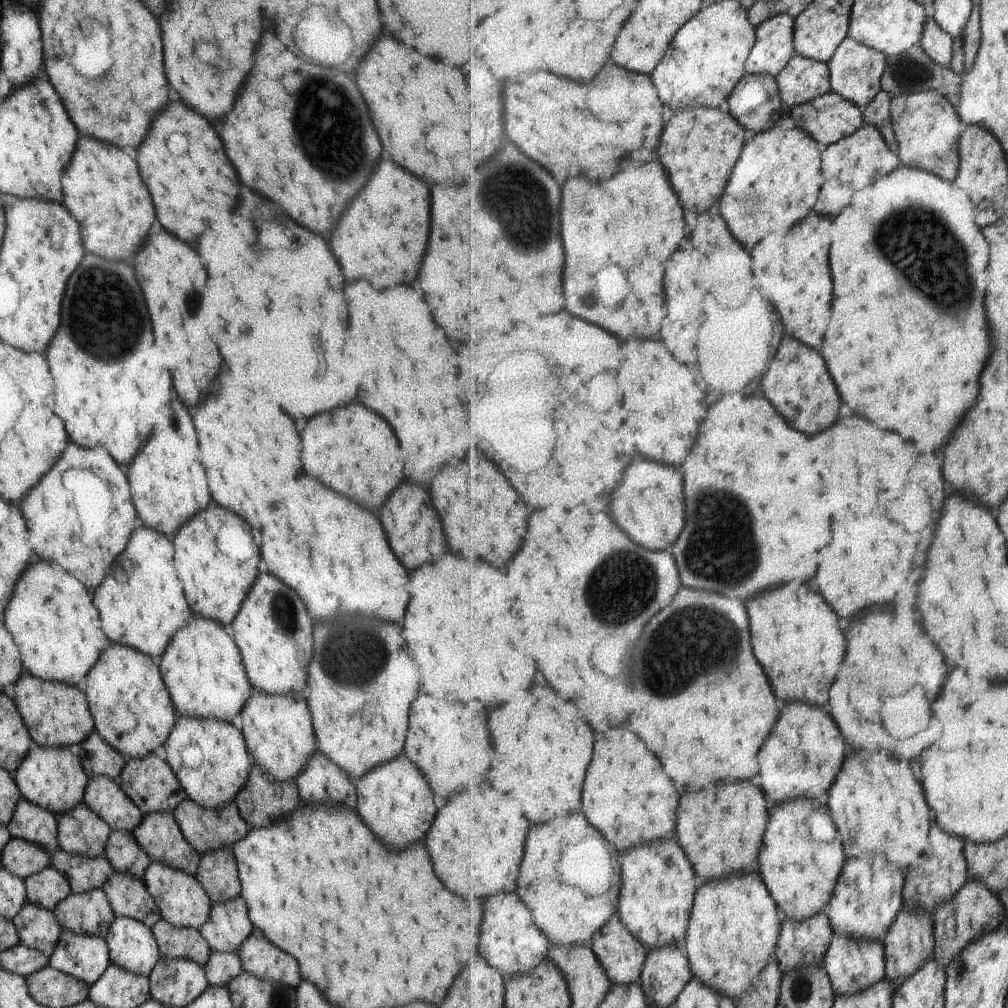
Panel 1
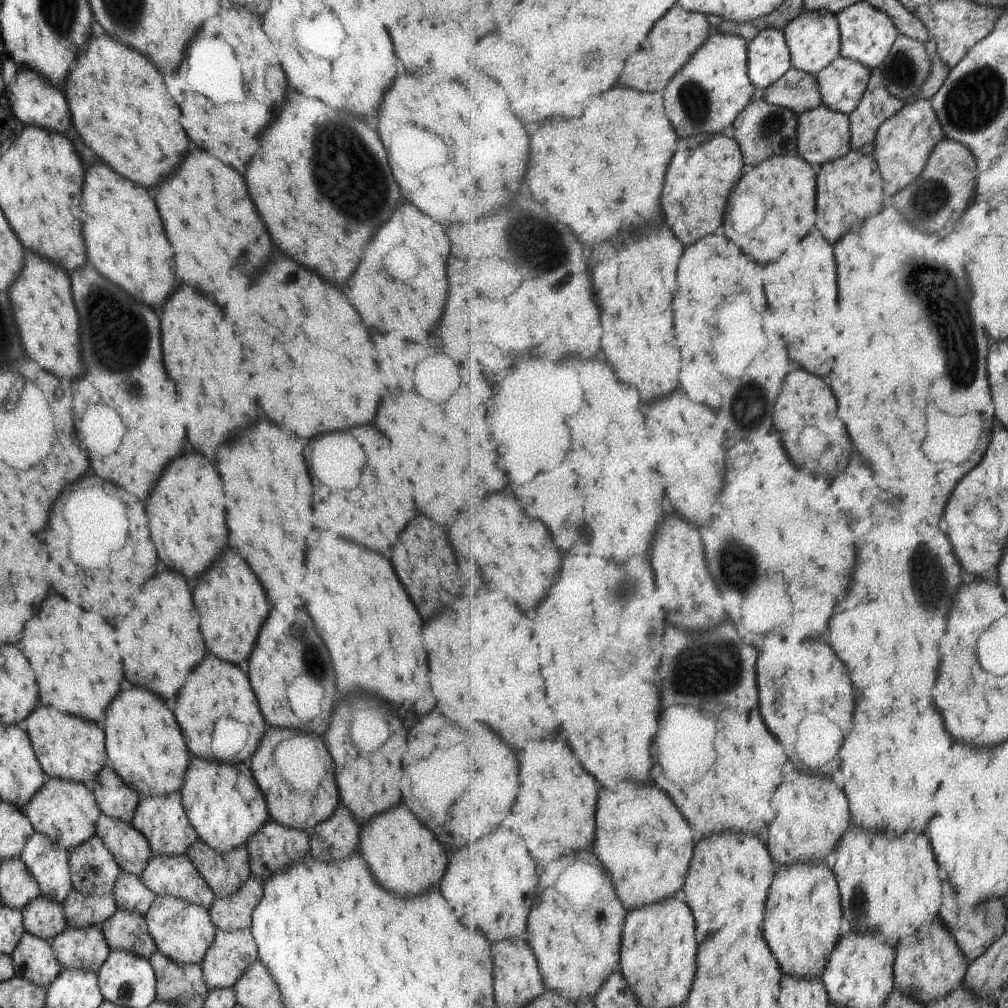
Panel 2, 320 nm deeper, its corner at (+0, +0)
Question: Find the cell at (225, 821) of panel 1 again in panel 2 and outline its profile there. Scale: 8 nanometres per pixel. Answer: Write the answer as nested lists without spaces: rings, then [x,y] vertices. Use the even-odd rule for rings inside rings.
[[[199,838],[186,850],[185,856],[193,863],[207,886],[212,890],[215,899],[228,899],[251,876],[248,867],[248,852],[245,843],[236,846],[228,853],[218,853],[209,848]]]

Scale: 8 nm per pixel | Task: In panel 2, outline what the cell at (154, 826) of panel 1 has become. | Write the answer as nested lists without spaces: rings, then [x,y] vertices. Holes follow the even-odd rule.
[[[151,854],[140,879],[155,896],[175,897],[203,909],[208,910],[215,899],[212,890],[185,855]]]

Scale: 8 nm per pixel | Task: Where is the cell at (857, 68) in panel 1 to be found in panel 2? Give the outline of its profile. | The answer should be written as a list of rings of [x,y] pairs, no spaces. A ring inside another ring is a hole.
[[[842,56],[816,77],[824,104],[850,116],[863,100],[872,70],[860,62]]]

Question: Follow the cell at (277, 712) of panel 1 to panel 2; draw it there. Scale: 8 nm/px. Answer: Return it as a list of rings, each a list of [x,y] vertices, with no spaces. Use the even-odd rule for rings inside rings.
[[[267,726],[261,735],[258,747],[246,761],[251,776],[263,793],[268,816],[279,825],[311,834],[313,827],[327,820],[339,804],[332,758],[325,748],[323,738],[316,734],[301,734],[300,730],[279,730]],[[291,738],[307,738],[309,760],[299,760],[299,768],[287,768],[285,756],[275,756],[275,750]]]

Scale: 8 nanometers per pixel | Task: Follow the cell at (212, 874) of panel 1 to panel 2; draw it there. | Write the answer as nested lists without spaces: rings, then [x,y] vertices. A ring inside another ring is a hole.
[[[250,876],[228,899],[214,899],[208,908],[211,924],[222,931],[249,929],[252,910],[261,900],[262,883]]]

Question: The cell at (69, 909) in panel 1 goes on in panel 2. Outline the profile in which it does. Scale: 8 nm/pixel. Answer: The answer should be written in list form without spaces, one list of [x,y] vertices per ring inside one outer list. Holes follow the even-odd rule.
[[[97,925],[65,927],[49,940],[59,966],[63,969],[97,970],[107,958],[107,946],[102,930]]]

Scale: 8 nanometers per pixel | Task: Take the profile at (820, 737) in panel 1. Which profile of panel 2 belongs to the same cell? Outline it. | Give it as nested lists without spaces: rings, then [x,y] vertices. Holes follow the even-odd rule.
[[[797,770],[785,776],[783,786],[773,798],[777,818],[767,832],[767,846],[777,866],[795,863],[825,863],[835,856],[836,848],[850,830],[852,814],[845,792],[831,778],[799,774]]]

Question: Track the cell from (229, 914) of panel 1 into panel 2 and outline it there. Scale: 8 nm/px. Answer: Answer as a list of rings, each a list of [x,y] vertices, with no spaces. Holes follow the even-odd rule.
[[[215,929],[213,940],[203,955],[200,967],[208,990],[229,989],[241,973],[257,960],[256,944],[250,929]]]

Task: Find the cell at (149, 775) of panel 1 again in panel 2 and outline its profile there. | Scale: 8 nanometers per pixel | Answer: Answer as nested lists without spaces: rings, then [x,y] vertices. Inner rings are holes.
[[[176,791],[164,797],[145,797],[136,804],[131,824],[146,838],[153,855],[185,855],[186,850],[198,839],[198,834],[182,810],[179,793]]]

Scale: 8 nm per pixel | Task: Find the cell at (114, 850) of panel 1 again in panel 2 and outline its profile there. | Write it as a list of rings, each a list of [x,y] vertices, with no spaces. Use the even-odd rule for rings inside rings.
[[[120,872],[112,888],[112,897],[119,909],[136,911],[144,915],[156,897],[139,877]]]

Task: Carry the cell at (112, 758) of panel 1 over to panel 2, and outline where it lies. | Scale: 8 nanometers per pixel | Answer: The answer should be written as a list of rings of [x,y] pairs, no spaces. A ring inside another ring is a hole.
[[[107,763],[91,781],[90,787],[101,813],[109,818],[131,823],[140,796]]]

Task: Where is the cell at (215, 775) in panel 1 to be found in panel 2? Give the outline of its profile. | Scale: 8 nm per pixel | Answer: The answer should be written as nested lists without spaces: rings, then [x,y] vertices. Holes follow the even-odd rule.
[[[190,758],[179,790],[182,810],[189,824],[198,838],[218,853],[228,853],[247,842],[269,818],[263,793],[253,780],[247,763],[234,765],[232,762]]]

